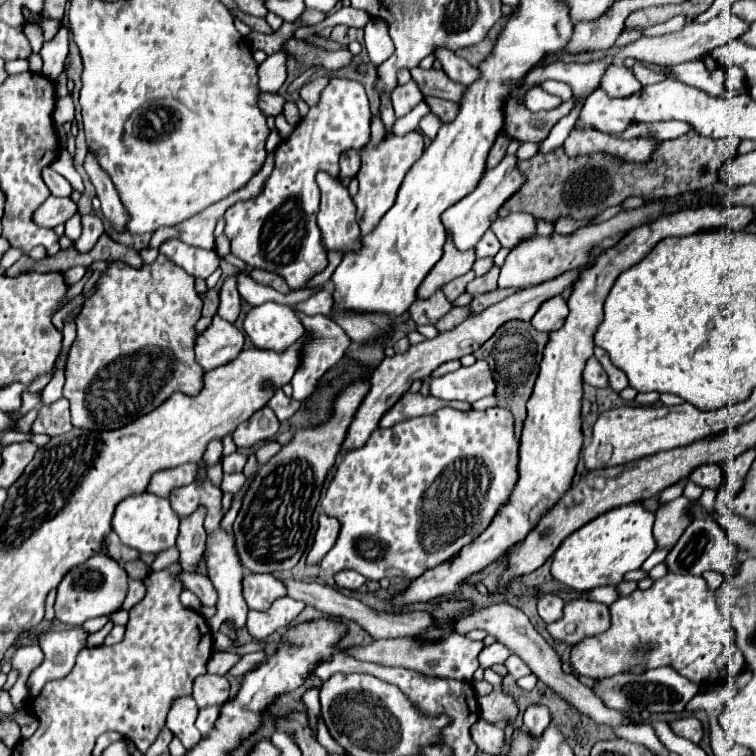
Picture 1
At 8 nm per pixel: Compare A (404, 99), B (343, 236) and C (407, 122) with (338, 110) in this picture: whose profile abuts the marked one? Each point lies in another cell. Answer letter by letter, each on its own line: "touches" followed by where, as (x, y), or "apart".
A: apart
B: touches (319, 205)
C: apart

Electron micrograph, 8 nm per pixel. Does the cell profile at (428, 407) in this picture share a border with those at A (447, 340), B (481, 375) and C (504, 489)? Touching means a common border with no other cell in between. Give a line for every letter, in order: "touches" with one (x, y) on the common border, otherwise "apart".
A: touches (390, 407)
B: touches (449, 400)
C: touches (425, 415)

